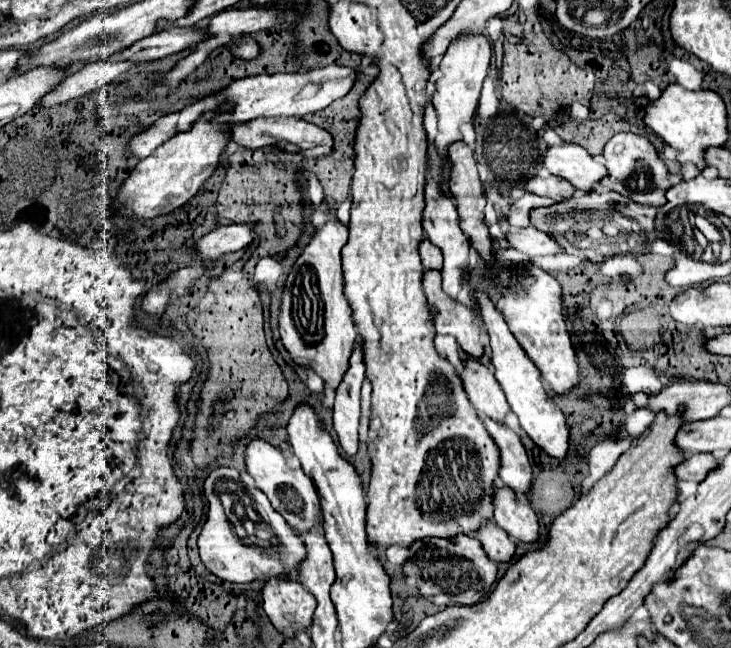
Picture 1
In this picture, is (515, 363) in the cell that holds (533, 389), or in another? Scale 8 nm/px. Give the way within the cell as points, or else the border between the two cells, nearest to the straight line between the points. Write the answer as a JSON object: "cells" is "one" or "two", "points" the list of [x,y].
{"cells":"one","points":[[520,378]]}

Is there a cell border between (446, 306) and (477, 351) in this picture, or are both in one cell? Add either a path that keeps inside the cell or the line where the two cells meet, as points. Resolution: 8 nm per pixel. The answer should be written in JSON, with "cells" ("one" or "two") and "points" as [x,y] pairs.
{"cells":"one","points":[[461,326],[470,333]]}

